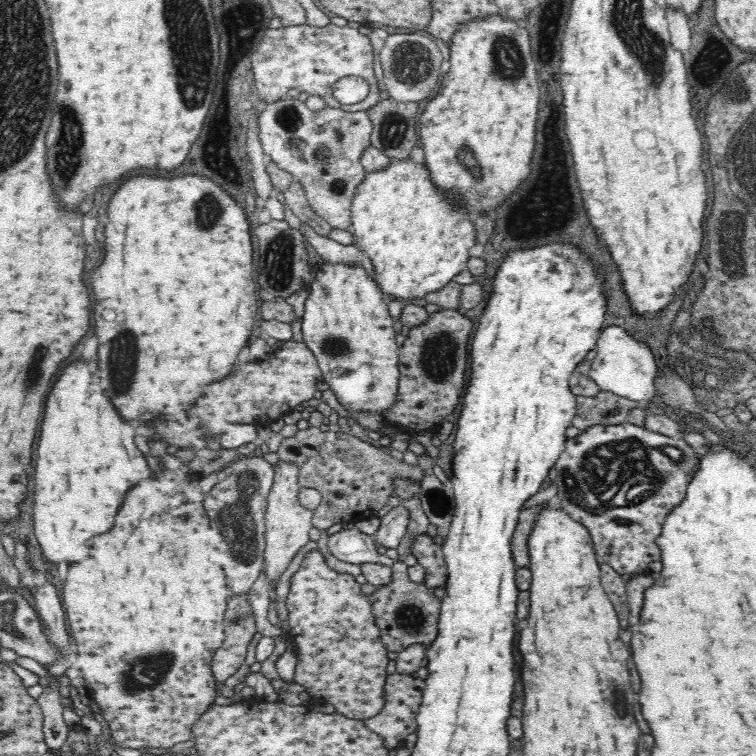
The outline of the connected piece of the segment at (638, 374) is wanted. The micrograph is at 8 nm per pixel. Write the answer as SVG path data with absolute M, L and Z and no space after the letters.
M608 326L599 335L596 356L591 360L589 375L602 391L608 391L629 401L655 400L654 378L658 375L657 364L648 346L630 336L620 326Z

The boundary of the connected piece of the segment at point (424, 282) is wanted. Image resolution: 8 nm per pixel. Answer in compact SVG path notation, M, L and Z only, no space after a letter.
M394 159L394 162L390 166L386 166L384 170L378 170L378 172L367 172L366 178L362 181L356 189L353 201L351 202L351 224L354 227L355 240L353 244L360 247L360 250L366 252L370 261L373 264L374 278L382 289L385 297L390 299L400 299L409 302L412 298L422 298L428 293L435 293L437 290L447 285L448 281L453 280L455 274L460 274L464 269L467 268L466 263L468 262L468 250L475 244L476 232L474 231L474 223L470 219L470 215L466 213L466 209L462 207L462 201L460 199L454 200L454 198L448 196L448 193L444 193L440 187L436 187L432 183L429 177L429 171L427 167L418 162L413 162L411 159Z

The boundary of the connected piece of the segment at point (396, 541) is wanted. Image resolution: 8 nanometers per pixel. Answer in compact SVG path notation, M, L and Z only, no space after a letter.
M400 504L394 507L380 520L380 528L373 535L374 543L385 549L396 549L406 534L409 518L406 507Z

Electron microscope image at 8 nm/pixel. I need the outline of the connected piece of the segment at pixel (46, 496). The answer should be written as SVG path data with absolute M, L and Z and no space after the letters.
M70 362L68 366L64 366L64 370L60 370L60 378L56 380L56 386L52 386L52 390L48 394L46 408L44 408L44 418L40 424L40 440L38 440L38 448L36 448L38 458L36 458L36 474L34 474L34 534L42 546L42 550L40 550L40 546L38 547L39 553L44 552L41 555L52 564L58 565L65 562L69 565L76 560L84 560L88 556L88 540L92 536L98 536L112 528L112 520L114 520L114 514L118 512L124 492L130 490L134 484L138 484L138 480L146 480L152 476L152 472L144 460L144 454L134 444L134 426L130 422L124 422L124 418L120 418L118 410L112 406L112 402L104 394L104 388L100 386L100 382L102 382L102 378L100 378L98 362Z

